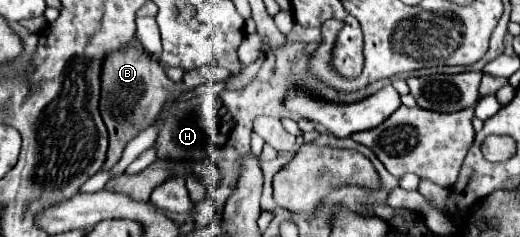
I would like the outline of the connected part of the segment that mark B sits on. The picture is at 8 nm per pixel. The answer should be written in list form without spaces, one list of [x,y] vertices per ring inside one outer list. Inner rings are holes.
[[[133,39],[125,51],[111,55],[103,63],[103,73],[101,73],[101,85],[103,85],[101,113],[103,113],[103,121],[107,125],[107,131],[109,131],[109,151],[107,151],[107,159],[103,163],[103,169],[111,169],[113,165],[117,165],[125,145],[139,131],[149,127],[155,121],[155,117],[159,117],[161,107],[165,103],[175,99],[177,95],[189,91],[189,85],[193,89],[193,87],[199,87],[201,83],[225,81],[227,77],[229,77],[229,71],[225,67],[215,67],[215,63],[209,63],[207,67],[195,69],[195,71],[191,71],[191,75],[185,75],[185,81],[173,83],[165,75],[161,65],[143,53],[137,39]]]

